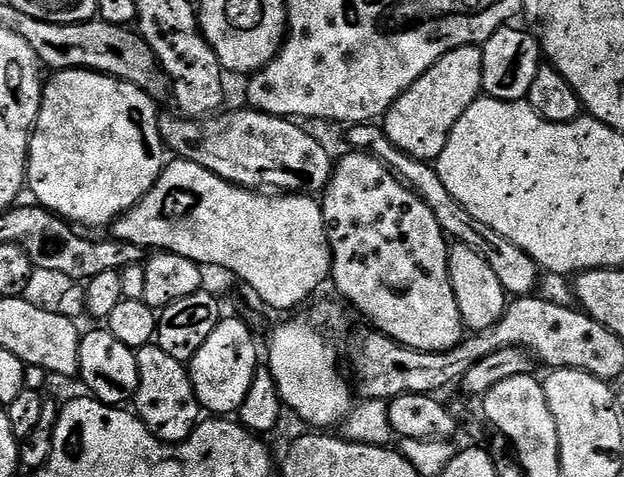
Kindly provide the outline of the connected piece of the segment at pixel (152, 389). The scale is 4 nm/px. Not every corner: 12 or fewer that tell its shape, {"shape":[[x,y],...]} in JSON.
{"shape":[[155,343],[137,349],[136,416],[179,445],[202,410],[189,366]]}

